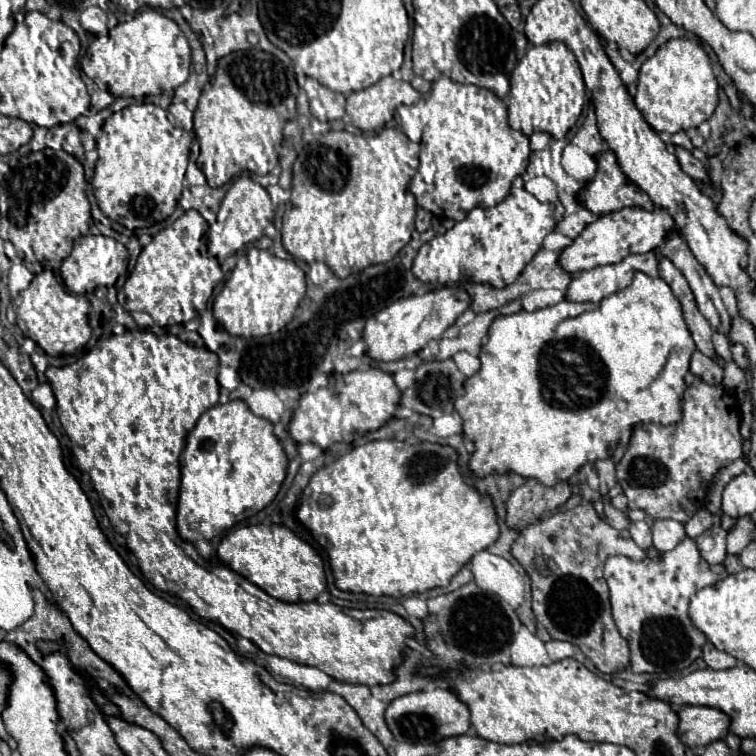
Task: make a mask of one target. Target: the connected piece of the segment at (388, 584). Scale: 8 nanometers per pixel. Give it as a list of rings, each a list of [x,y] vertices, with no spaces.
[[[399,440],[367,442],[363,446],[353,448],[349,454],[339,456],[331,464],[323,466],[321,470],[317,470],[311,476],[307,490],[299,500],[297,518],[313,534],[313,538],[323,548],[323,552],[329,554],[329,566],[331,566],[331,572],[333,572],[333,578],[335,578],[335,584],[337,584],[339,590],[353,592],[353,594],[393,596],[393,598],[425,592],[425,590],[431,590],[431,588],[437,588],[437,586],[447,586],[451,582],[451,578],[459,572],[459,568],[471,560],[473,554],[477,554],[479,550],[485,550],[489,544],[493,544],[499,538],[499,526],[497,526],[497,516],[495,516],[491,498],[481,496],[479,492],[475,492],[473,488],[469,488],[463,482],[463,476],[457,470],[457,452],[451,446],[417,442],[417,440],[411,440],[411,442],[399,442]]]

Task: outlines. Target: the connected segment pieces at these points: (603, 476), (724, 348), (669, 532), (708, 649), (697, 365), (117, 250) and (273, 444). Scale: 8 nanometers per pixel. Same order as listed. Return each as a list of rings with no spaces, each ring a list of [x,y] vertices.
[[[611,456],[607,460],[599,460],[593,464],[597,468],[597,474],[599,474],[599,480],[601,480],[601,486],[599,486],[599,492],[603,496],[609,494],[609,490],[617,484],[617,478],[615,478],[615,464],[611,460]]]
[[[715,332],[715,334],[713,334],[713,346],[715,346],[717,354],[719,354],[725,362],[731,362],[731,360],[733,360],[733,358],[731,358],[731,352],[729,352],[729,338],[727,338],[725,334]]]
[[[677,520],[651,522],[651,530],[653,530],[653,546],[659,552],[673,550],[687,536],[685,526],[681,522],[677,522]]]
[[[707,642],[707,644],[703,646],[703,660],[705,660],[705,662],[707,662],[707,666],[709,666],[709,668],[713,668],[713,670],[733,668],[733,666],[737,664],[737,660],[735,660],[731,654],[717,650],[711,642]]]
[[[699,350],[691,356],[691,374],[713,386],[719,386],[723,382],[723,368],[711,358],[703,356]]]
[[[81,236],[75,240],[73,244],[73,252],[69,254],[69,258],[63,260],[61,266],[61,278],[67,286],[67,290],[71,290],[73,294],[89,294],[93,292],[97,286],[113,286],[115,280],[127,270],[127,258],[129,252],[127,248],[107,236]]]
[[[231,400],[209,408],[187,434],[185,450],[181,452],[181,488],[177,504],[177,532],[185,542],[211,540],[237,522],[255,516],[263,510],[279,492],[285,480],[287,456],[273,436],[273,424],[255,416],[243,400]]]

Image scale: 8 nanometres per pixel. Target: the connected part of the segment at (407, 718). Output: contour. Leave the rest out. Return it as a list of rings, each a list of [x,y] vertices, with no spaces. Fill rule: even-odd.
[[[431,686],[415,694],[401,696],[389,704],[385,712],[385,722],[397,742],[409,742],[409,744],[437,744],[445,740],[445,736],[461,736],[467,734],[471,728],[469,720],[471,712],[469,706],[459,700],[457,692],[451,688],[441,688],[441,686]]]

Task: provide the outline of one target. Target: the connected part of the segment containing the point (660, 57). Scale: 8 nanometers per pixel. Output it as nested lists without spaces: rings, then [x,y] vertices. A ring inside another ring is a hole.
[[[675,38],[665,42],[639,70],[635,106],[655,132],[683,132],[709,120],[719,104],[719,84],[699,42]]]

